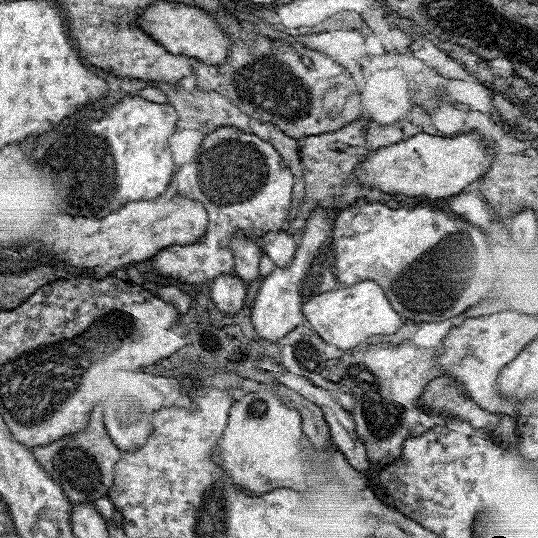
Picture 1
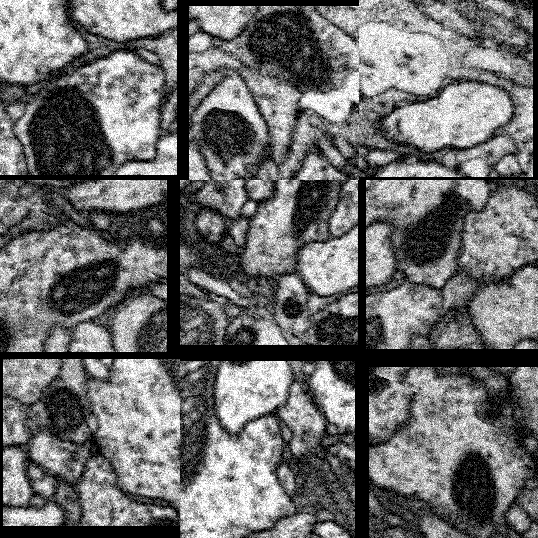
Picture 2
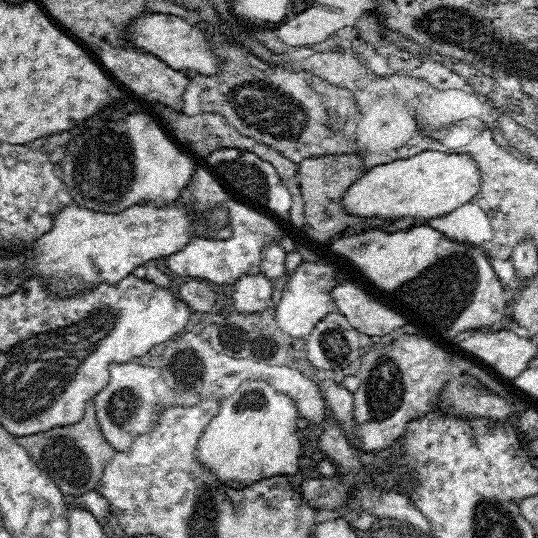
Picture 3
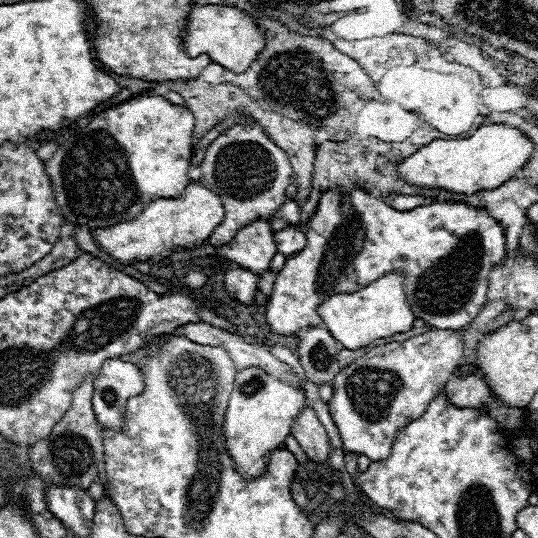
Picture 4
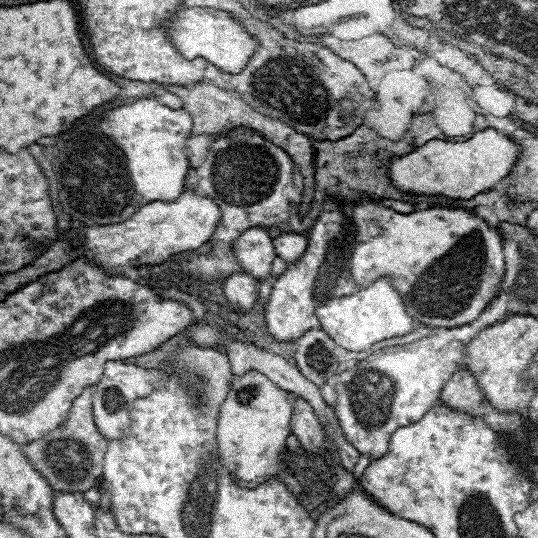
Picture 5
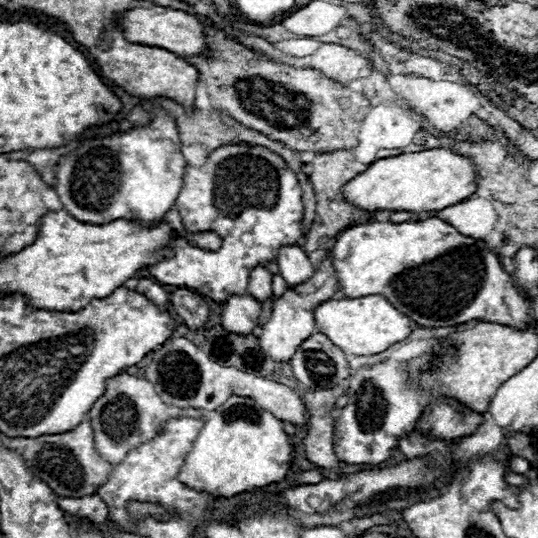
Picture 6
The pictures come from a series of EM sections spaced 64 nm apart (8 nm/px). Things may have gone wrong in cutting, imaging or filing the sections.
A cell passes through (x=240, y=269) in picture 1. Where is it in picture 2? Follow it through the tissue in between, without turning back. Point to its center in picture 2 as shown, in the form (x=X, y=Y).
(x=225, y=192)

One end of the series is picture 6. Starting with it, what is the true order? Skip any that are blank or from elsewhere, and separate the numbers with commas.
6, 3, 1, 5, 4, 2

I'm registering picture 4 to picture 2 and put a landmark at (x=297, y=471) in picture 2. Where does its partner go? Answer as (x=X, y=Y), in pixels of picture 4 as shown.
(x=313, y=497)

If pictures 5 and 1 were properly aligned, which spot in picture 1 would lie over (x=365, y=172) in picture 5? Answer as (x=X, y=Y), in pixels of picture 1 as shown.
(x=353, y=166)

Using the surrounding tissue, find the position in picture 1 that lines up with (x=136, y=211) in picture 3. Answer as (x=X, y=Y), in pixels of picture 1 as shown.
(x=115, y=215)

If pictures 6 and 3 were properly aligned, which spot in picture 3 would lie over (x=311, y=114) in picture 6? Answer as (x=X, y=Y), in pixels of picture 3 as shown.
(x=300, y=126)

